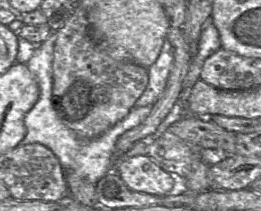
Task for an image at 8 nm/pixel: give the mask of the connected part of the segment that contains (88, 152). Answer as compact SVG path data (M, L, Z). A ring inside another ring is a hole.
M52 31L45 41L36 46L33 55L26 62L37 80L39 98L24 117L26 134L21 144L43 144L56 155L65 171L74 172L80 178L95 185L107 173L115 171L115 144L118 138L126 131L140 125L149 116L152 106L134 106L121 121L100 136L90 140L80 138L59 120L52 106L52 61L55 41L56 32Z

